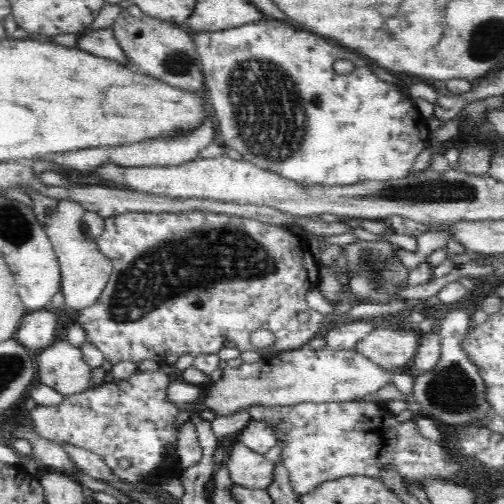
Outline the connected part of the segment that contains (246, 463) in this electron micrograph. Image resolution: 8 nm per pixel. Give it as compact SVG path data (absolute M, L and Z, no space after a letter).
M242 441L230 446L224 462L231 482L246 488L260 488L271 481L273 466L268 458L254 452Z

